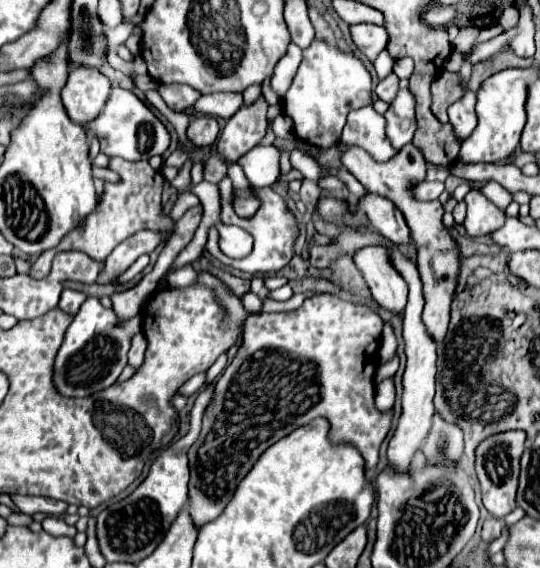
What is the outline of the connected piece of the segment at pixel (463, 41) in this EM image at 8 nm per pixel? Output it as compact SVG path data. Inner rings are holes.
M474 25L461 28L452 42L452 47L454 47L455 51L465 52L476 42L479 32L480 29Z

